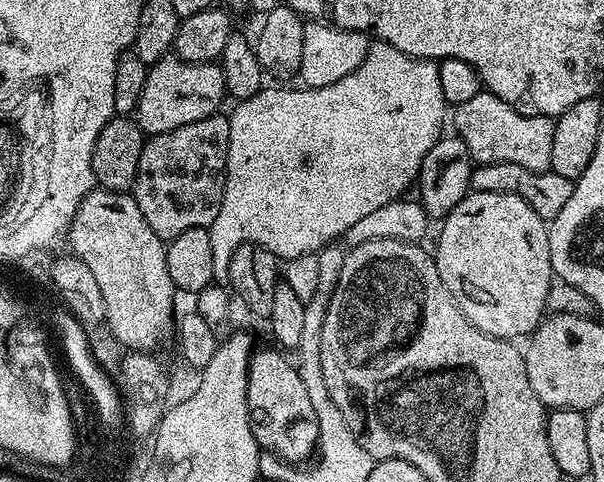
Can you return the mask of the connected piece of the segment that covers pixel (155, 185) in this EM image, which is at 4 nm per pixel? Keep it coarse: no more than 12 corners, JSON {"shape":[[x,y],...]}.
{"shape":[[229,119],[144,143],[133,195],[160,238],[210,229]]}

